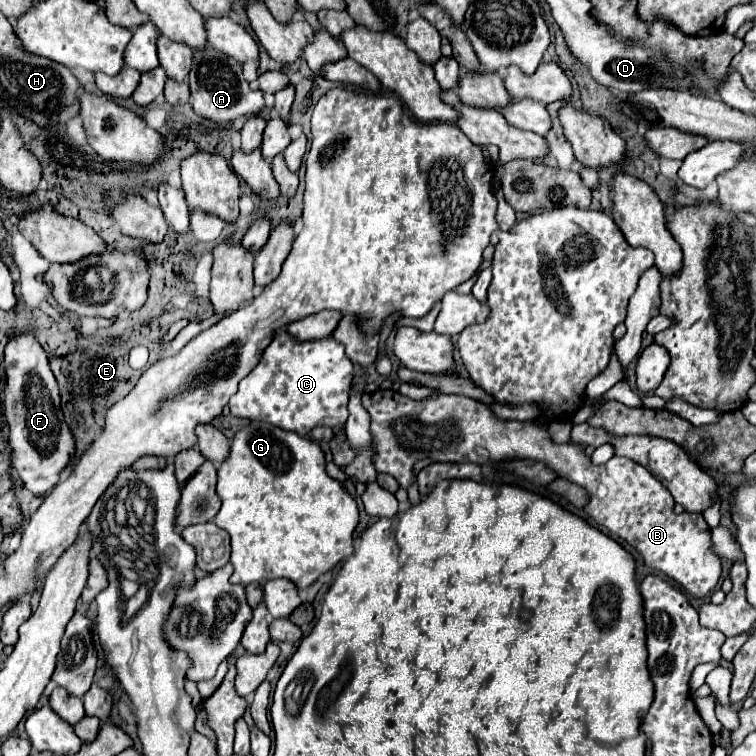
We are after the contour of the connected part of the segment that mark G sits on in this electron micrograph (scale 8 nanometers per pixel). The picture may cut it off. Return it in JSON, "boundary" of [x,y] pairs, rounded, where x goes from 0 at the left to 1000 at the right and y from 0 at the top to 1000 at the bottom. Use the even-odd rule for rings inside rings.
{"boundary":[[[328,557],[310,573],[304,602],[288,618],[286,652],[294,671],[283,684],[283,692],[299,700],[307,713],[307,771],[349,774],[349,769],[376,763],[392,771],[394,779],[402,779],[468,729],[466,705],[474,694],[471,663],[458,652],[450,636],[434,631],[429,597],[410,578],[349,562],[349,557]]]}

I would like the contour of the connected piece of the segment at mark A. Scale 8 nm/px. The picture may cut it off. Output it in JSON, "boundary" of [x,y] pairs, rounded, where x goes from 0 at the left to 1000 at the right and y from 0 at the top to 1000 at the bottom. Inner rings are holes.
{"boundary":[[[280,62],[257,70],[251,94],[251,123],[257,149],[283,163],[307,163],[315,155],[341,152],[349,144],[349,123],[331,118],[328,107],[320,99],[320,86]]]}

